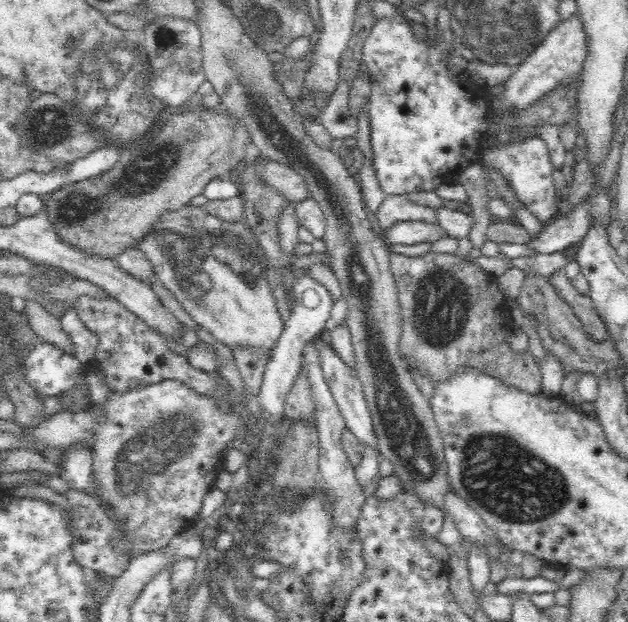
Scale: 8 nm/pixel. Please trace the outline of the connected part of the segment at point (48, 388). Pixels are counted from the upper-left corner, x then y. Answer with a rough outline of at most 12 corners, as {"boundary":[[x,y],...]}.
{"boundary":[[39,344],[21,362],[40,396],[87,409],[86,369],[70,351]]}

